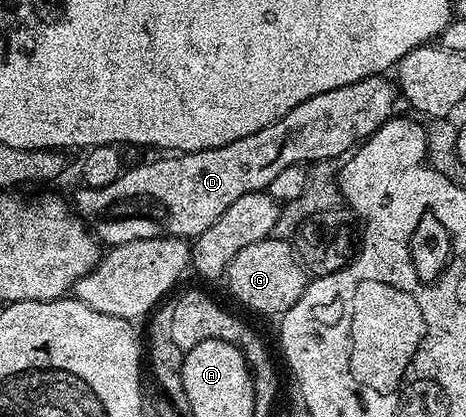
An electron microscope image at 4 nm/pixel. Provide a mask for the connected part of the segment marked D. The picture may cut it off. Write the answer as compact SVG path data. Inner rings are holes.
M387 76L367 77L366 79L358 79L358 83L346 83L346 87L334 87L334 91L322 91L322 95L314 95L314 99L306 99L306 103L298 103L298 107L294 107L294 111L290 111L286 115L282 115L282 119L278 119L274 123L270 123L270 127L262 127L262 131L254 131L254 135L246 135L246 139L234 139L234 143L226 143L226 147L214 147L213 149L203 149L197 153L176 153L175 155L160 155L157 161L144 161L141 165L125 168L118 179L114 179L114 183L110 183L110 187L102 187L101 189L90 189L80 187L76 193L76 201L74 200L74 208L80 214L80 218L84 224L88 226L96 235L96 240L105 246L125 245L131 241L140 239L154 239L155 237L182 237L185 239L195 239L202 235L202 231L206 231L208 227L218 223L222 213L226 211L226 207L230 207L230 203L242 199L242 195L250 195L251 193L259 193L267 190L268 184L278 175L278 171L283 171L291 165L308 165L318 161L332 161L336 157L343 158L345 155L351 154L360 142L366 140L374 131L378 131L378 127L382 127L393 116L392 110L392 89L394 93L394 85L388 82Z

